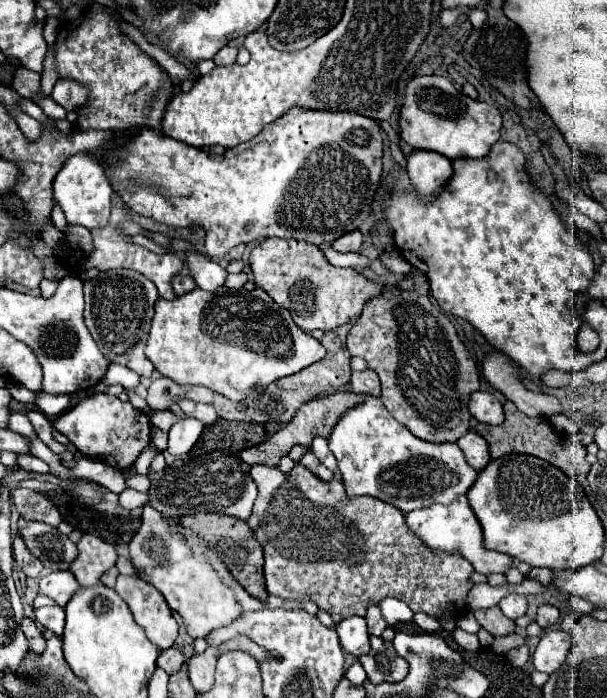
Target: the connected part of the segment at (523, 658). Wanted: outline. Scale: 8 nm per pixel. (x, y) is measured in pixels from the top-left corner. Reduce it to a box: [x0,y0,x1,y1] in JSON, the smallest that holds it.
[507,645,530,668]

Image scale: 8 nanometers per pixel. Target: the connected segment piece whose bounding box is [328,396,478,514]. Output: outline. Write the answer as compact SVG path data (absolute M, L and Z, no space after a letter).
M366 396L362 404L348 410L340 418L340 422L334 426L328 438L328 444L338 460L338 474L346 486L346 494L380 498L382 502L394 504L404 514L430 504L450 504L456 496L466 494L468 488L478 478L478 472L468 466L458 444L432 444L412 436L408 428L398 424L384 408L384 404L374 396Z

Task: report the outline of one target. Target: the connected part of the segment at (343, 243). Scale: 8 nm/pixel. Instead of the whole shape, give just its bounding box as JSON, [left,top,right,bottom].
[332,230,362,252]

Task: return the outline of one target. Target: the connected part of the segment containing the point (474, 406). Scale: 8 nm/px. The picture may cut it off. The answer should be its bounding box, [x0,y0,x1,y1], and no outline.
[468,392,504,426]

